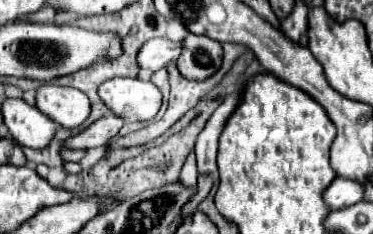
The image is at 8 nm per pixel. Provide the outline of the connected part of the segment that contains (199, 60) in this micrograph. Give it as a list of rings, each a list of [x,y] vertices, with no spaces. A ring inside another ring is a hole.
[[[189,34],[183,40],[183,54],[177,58],[179,72],[189,80],[205,80],[221,68],[223,48],[207,36]]]

